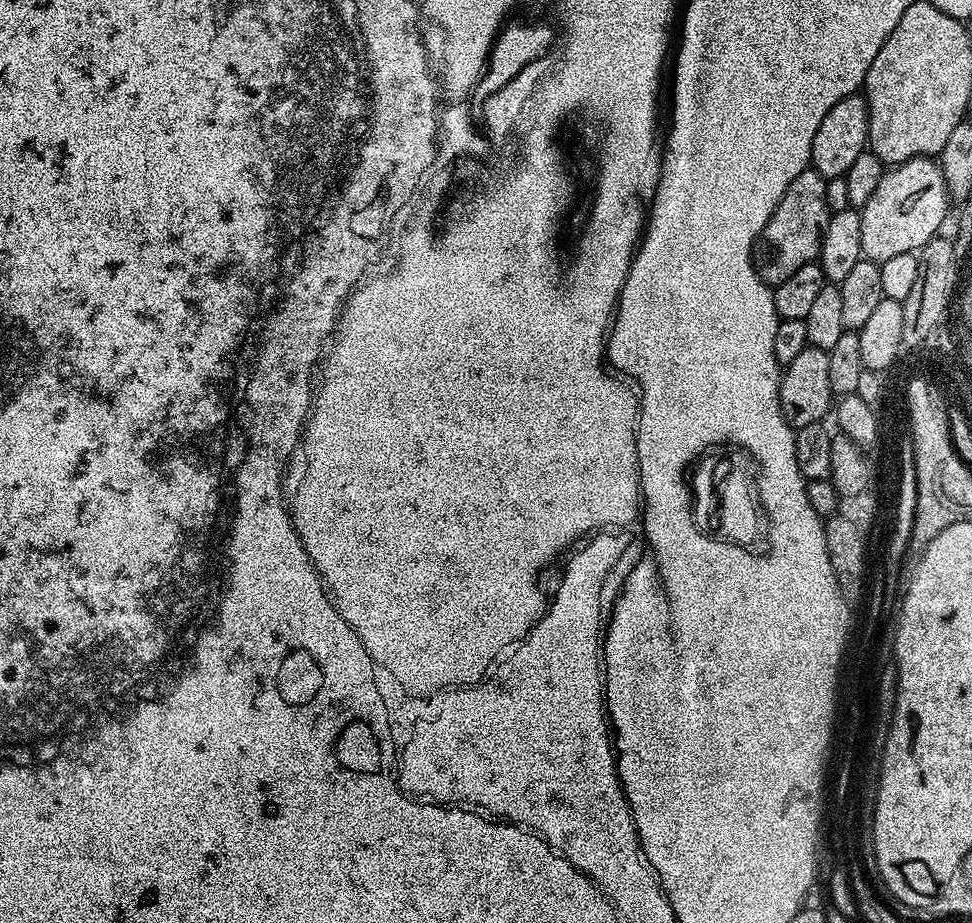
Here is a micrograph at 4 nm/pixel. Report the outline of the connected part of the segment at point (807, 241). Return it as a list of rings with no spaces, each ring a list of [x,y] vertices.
[[[815,168],[804,169],[794,182],[782,194],[782,202],[778,202],[778,210],[766,222],[754,249],[754,263],[760,277],[770,286],[782,283],[794,270],[804,264],[813,263],[819,257],[820,243],[828,225],[830,215],[826,203],[826,188],[828,180],[821,176]]]

